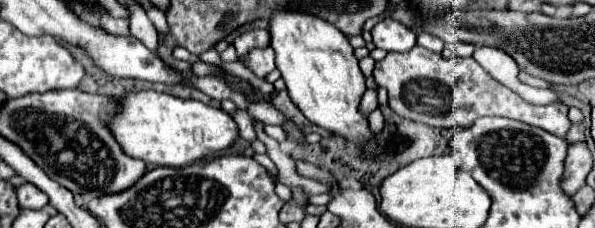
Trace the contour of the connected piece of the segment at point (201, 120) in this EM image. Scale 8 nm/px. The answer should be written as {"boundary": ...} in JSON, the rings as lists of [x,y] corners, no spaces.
{"boundary":[[[133,91],[119,99],[117,115],[109,117],[109,129],[131,157],[151,165],[183,167],[199,159],[213,157],[239,139],[239,127],[223,109],[197,99],[181,99],[159,91]]]}

